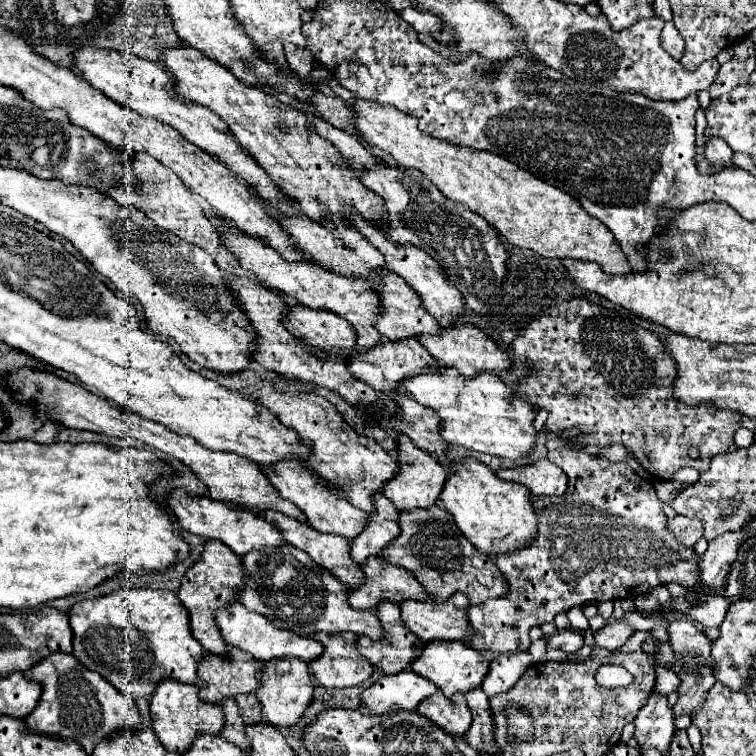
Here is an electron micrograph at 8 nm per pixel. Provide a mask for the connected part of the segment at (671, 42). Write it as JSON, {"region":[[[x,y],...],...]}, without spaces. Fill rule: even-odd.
{"region":[[[667,22],[663,26],[663,32],[661,32],[661,46],[665,52],[669,52],[675,60],[681,60],[683,52],[685,52],[685,44],[683,44],[683,38],[681,34],[677,32],[677,28],[673,28],[671,22]]]}

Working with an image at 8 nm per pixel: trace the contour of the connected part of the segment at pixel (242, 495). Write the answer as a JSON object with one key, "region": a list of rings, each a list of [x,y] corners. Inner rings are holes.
{"region":[[[19,370],[17,374],[11,374],[7,378],[7,388],[21,396],[21,402],[25,400],[35,400],[37,402],[37,410],[41,416],[49,416],[69,428],[79,428],[79,430],[89,430],[89,432],[97,432],[97,434],[105,434],[105,436],[115,436],[115,438],[135,438],[151,448],[157,448],[177,460],[181,460],[185,466],[189,466],[199,480],[209,488],[209,496],[213,500],[221,500],[221,502],[229,502],[235,504],[239,508],[245,510],[255,510],[259,514],[263,514],[265,510],[277,510],[283,512],[303,524],[307,524],[305,514],[289,500],[281,498],[281,494],[275,490],[275,486],[267,480],[267,476],[261,472],[261,468],[257,464],[253,464],[251,460],[245,460],[243,456],[235,456],[229,452],[217,452],[207,450],[203,446],[199,446],[193,438],[189,436],[179,436],[175,432],[171,432],[169,428],[165,428],[163,424],[157,424],[153,420],[145,420],[137,414],[125,414],[119,412],[117,408],[109,406],[109,402],[89,390],[85,390],[81,384],[73,384],[69,380],[59,378],[57,374],[51,372],[35,372],[35,370]]]}

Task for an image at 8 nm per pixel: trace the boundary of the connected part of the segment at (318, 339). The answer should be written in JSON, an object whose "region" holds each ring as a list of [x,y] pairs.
{"region":[[[305,306],[291,308],[289,316],[285,316],[285,328],[305,344],[323,352],[331,352],[333,348],[351,350],[357,340],[353,326],[345,318]]]}

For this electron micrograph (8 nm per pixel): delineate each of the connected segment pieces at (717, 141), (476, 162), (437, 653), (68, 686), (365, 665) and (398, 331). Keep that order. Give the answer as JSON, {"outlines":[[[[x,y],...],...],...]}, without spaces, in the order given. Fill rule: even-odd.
{"outlines":[[[[709,138],[707,140],[707,144],[705,144],[705,156],[713,164],[723,164],[723,166],[731,166],[733,164],[731,162],[733,150],[721,138]]],[[[357,98],[355,124],[363,138],[385,152],[389,152],[399,166],[415,168],[427,176],[443,196],[449,200],[467,204],[473,212],[485,218],[497,232],[513,246],[535,250],[545,258],[573,258],[583,262],[597,262],[609,274],[627,274],[631,266],[617,244],[615,260],[615,238],[601,220],[589,216],[585,208],[567,192],[545,184],[531,172],[517,164],[485,150],[473,150],[465,146],[445,144],[425,132],[419,132],[417,120],[397,112],[397,108],[381,106],[377,102]]],[[[437,640],[429,646],[425,646],[425,650],[421,652],[421,656],[411,664],[411,670],[417,672],[419,676],[431,680],[433,684],[437,684],[437,688],[451,698],[455,692],[469,692],[475,690],[483,684],[487,672],[489,672],[489,660],[483,658],[477,650],[473,650],[469,644],[465,642],[449,642],[449,640]]],[[[49,654],[45,660],[29,668],[25,676],[41,682],[43,686],[37,708],[25,718],[25,726],[31,732],[57,736],[61,740],[75,740],[87,754],[91,754],[93,748],[113,732],[133,731],[141,722],[137,704],[129,696],[117,692],[117,688],[97,676],[97,672],[87,670],[71,654]]],[[[321,632],[315,634],[314,637],[319,642],[323,642],[325,652],[323,652],[321,658],[309,662],[309,668],[311,668],[313,676],[319,680],[319,684],[323,684],[325,688],[351,688],[351,686],[357,686],[357,684],[365,682],[373,674],[373,664],[359,654],[357,635],[353,632],[338,634]]],[[[393,272],[383,274],[383,280],[377,286],[377,292],[381,296],[381,308],[383,308],[381,320],[377,322],[377,330],[387,340],[407,340],[407,338],[413,338],[413,336],[417,338],[417,336],[423,336],[423,334],[431,334],[431,336],[441,334],[441,326],[437,324],[437,320],[429,312],[425,312],[419,294],[413,288],[409,288],[405,284],[405,280],[395,276]]]]}

